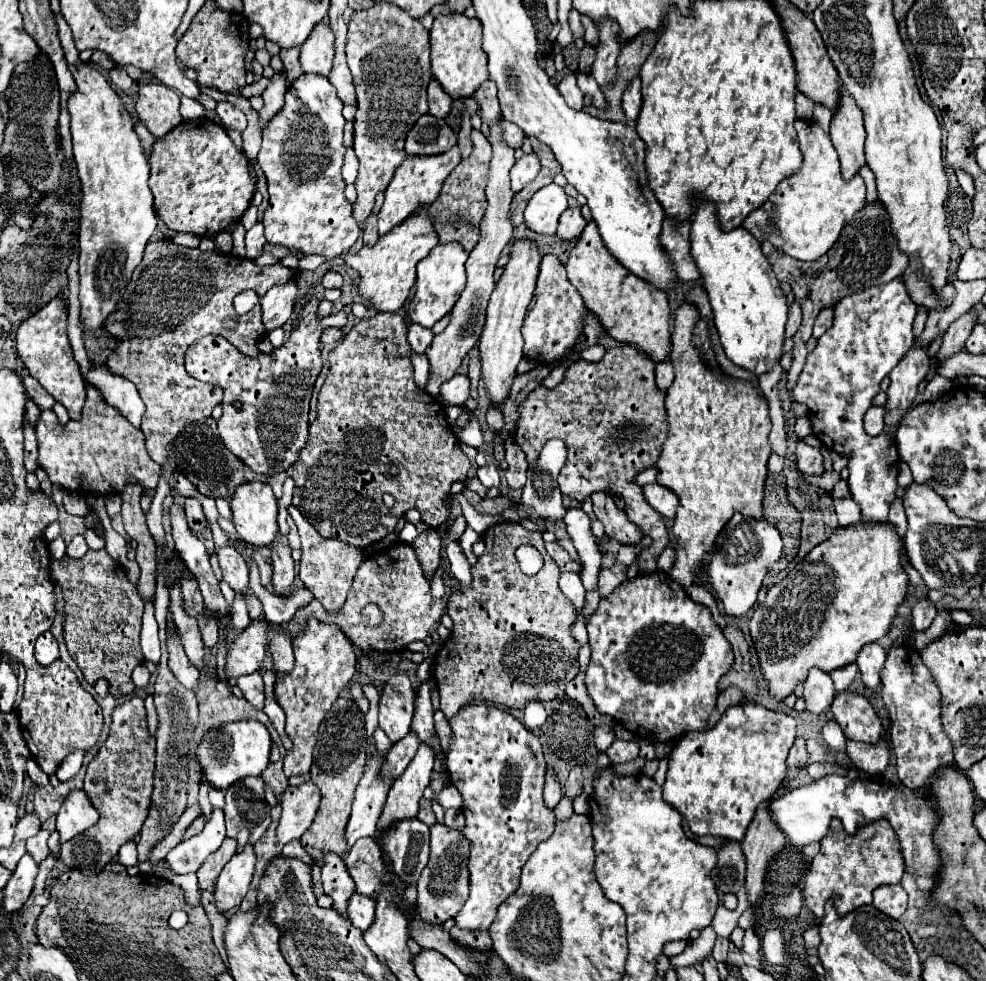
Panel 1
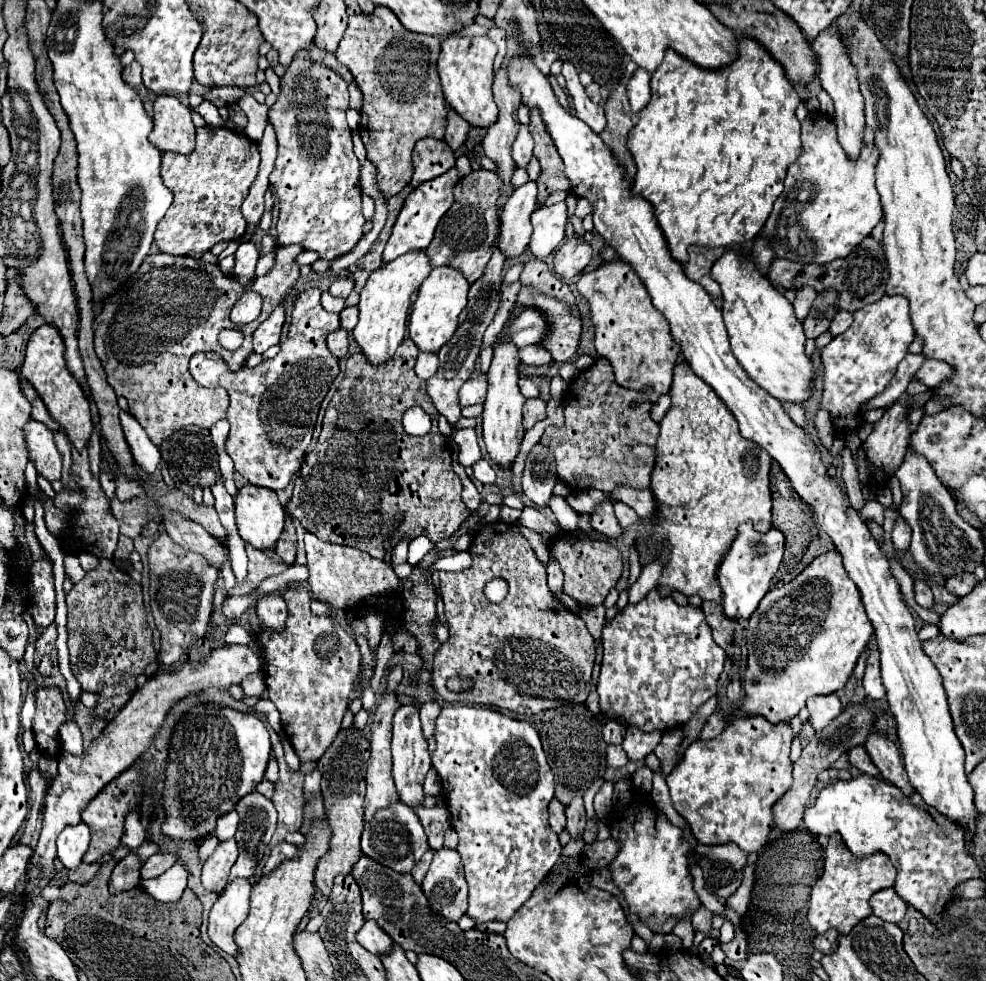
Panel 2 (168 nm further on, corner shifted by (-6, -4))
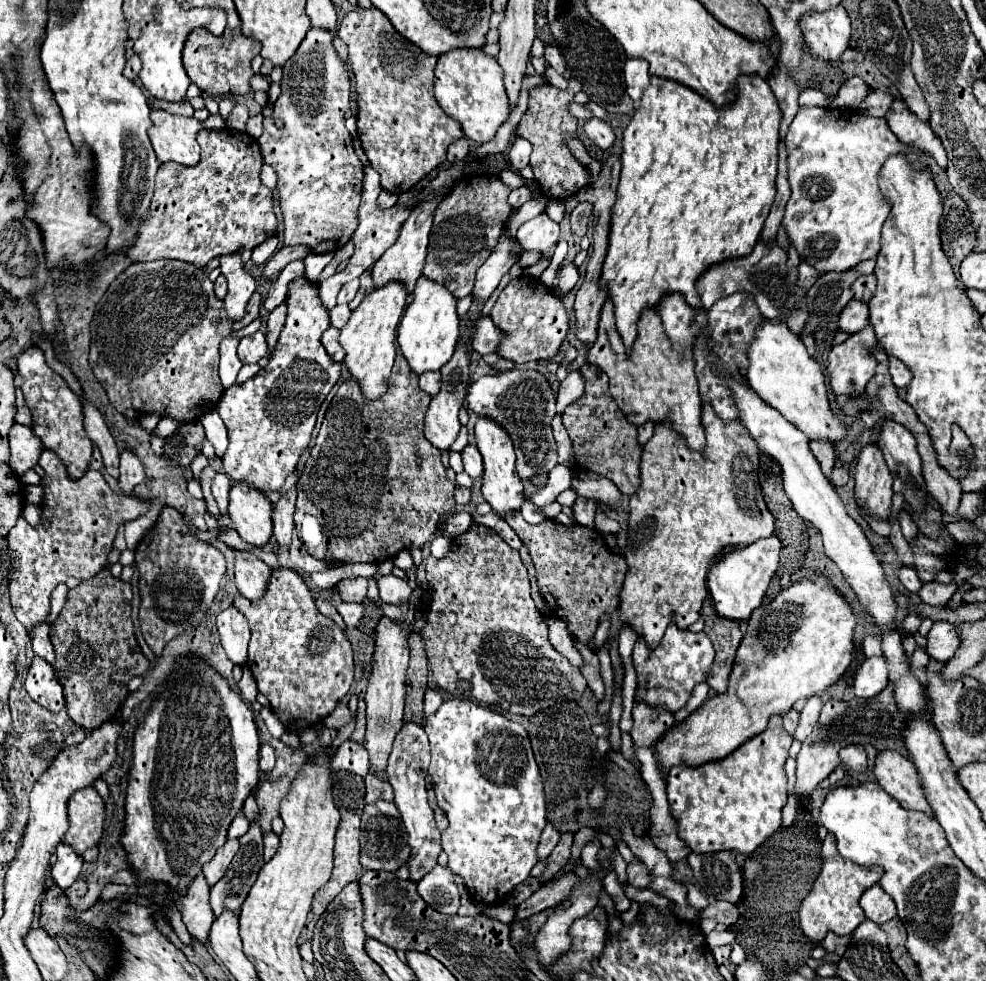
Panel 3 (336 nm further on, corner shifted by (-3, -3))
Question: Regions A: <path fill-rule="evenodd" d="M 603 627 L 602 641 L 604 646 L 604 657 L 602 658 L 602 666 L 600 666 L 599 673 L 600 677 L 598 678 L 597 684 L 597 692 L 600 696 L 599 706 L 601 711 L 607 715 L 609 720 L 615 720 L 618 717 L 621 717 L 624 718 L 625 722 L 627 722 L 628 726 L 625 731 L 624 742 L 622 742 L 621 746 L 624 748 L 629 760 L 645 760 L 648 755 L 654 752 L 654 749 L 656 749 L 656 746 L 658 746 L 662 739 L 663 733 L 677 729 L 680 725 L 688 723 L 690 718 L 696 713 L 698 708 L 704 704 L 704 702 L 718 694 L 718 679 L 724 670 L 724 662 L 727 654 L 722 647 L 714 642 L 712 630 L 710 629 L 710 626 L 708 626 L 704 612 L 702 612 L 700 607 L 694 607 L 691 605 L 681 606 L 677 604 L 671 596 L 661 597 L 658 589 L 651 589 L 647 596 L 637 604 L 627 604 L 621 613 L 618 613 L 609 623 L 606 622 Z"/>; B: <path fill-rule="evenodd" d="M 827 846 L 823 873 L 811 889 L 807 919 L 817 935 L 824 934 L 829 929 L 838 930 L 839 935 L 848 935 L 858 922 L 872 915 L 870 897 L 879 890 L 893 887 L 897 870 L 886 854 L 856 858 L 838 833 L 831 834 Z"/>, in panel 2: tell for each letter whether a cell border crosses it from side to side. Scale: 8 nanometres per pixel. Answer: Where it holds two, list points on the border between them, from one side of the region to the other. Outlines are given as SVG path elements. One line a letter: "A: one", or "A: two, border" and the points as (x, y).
A: two, border (628, 725), (638, 725), (645, 731), (658, 729), (663, 732)
B: one

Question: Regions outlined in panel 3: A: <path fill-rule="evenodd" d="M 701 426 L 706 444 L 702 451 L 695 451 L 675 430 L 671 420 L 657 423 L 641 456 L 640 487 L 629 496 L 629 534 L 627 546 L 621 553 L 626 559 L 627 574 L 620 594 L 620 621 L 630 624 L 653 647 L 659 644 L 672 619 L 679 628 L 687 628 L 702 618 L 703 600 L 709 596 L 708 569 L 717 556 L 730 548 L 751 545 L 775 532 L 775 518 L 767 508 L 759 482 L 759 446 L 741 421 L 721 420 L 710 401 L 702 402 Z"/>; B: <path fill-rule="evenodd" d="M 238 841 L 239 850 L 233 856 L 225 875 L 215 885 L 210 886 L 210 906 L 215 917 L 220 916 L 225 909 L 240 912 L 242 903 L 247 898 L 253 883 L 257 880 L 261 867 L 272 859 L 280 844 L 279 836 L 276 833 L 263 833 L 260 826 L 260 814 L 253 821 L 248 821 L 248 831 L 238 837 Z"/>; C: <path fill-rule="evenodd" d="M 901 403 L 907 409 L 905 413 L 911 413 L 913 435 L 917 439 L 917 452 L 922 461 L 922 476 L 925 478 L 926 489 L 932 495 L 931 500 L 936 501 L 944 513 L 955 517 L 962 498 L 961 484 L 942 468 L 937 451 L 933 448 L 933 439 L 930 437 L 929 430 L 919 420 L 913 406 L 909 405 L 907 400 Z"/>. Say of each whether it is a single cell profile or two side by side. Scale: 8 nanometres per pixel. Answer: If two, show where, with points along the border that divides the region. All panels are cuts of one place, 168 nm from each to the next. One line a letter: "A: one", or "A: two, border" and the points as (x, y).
A: one
B: two, border (264, 834), (263, 858), (266, 861)
C: one

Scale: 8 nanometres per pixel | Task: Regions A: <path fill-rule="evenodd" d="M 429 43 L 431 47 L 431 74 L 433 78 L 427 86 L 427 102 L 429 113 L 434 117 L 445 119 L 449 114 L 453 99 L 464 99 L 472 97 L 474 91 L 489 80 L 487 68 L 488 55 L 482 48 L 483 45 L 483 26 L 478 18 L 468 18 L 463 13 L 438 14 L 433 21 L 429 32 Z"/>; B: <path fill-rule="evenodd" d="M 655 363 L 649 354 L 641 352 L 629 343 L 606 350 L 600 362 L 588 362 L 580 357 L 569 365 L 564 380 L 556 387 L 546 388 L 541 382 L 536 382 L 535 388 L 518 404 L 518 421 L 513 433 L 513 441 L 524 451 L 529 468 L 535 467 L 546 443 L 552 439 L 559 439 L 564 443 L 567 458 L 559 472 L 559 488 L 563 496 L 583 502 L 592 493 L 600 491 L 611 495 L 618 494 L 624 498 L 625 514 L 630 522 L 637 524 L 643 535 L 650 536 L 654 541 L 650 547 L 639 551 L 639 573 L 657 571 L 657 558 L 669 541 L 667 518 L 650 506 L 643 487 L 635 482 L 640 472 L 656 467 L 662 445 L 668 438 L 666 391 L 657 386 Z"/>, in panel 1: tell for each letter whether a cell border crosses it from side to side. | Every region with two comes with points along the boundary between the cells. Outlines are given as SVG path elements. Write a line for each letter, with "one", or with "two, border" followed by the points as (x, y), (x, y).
A: two, border (433, 78), (442, 88), (452, 99)
B: one

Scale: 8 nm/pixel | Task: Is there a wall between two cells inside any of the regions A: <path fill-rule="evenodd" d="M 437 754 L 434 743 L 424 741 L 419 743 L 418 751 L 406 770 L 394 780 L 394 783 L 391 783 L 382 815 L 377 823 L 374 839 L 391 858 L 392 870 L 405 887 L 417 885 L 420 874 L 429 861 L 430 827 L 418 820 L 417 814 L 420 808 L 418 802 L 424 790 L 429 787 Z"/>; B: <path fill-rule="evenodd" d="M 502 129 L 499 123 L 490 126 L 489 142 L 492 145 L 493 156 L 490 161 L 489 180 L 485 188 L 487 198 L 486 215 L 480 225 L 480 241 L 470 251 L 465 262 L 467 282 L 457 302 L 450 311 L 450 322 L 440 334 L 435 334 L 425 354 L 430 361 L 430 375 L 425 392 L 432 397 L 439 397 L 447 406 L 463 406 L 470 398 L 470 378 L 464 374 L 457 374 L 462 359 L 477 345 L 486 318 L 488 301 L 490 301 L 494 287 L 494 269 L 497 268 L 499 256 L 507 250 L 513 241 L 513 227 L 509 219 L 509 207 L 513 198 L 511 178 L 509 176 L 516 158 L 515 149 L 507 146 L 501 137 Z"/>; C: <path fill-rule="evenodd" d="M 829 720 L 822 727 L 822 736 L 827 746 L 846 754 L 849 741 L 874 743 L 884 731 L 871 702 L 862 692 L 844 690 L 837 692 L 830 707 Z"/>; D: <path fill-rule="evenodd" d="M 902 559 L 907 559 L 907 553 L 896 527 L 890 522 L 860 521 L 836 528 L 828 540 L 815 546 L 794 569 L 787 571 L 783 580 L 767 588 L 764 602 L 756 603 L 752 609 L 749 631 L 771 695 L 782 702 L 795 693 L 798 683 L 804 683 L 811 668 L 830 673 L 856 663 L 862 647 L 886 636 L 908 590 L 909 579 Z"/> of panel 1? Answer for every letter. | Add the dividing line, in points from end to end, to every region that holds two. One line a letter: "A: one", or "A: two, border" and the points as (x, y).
A: two, border (416, 818), (412, 817), (397, 822), (383, 836), (380, 843)
B: two, border (455, 373), (451, 374), (438, 387), (439, 396)
C: two, border (831, 718), (842, 728), (842, 731), (849, 740)
D: one

